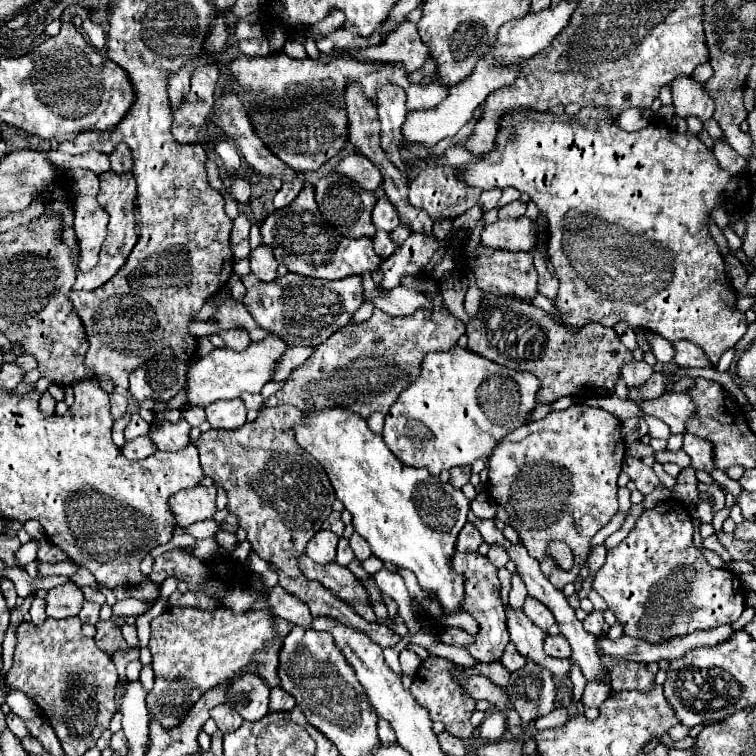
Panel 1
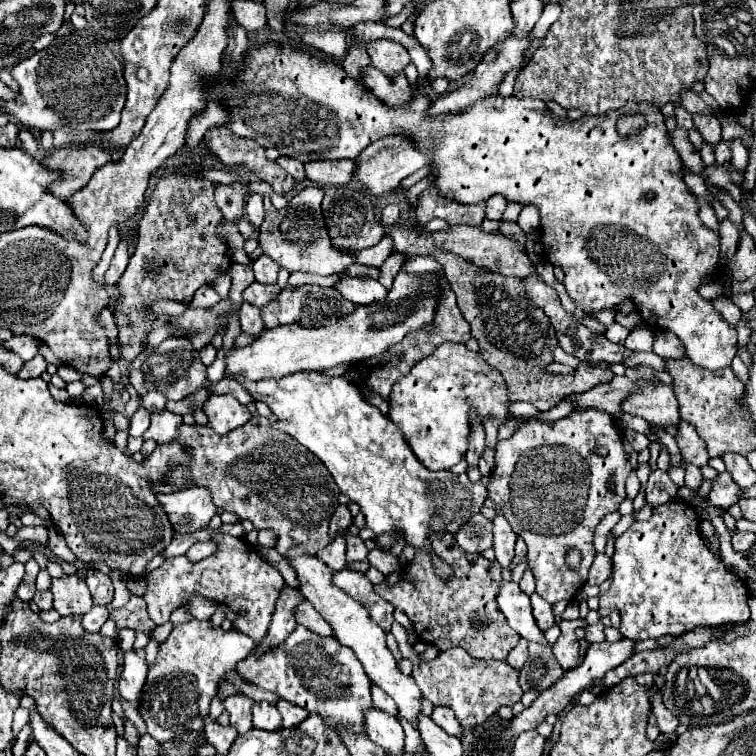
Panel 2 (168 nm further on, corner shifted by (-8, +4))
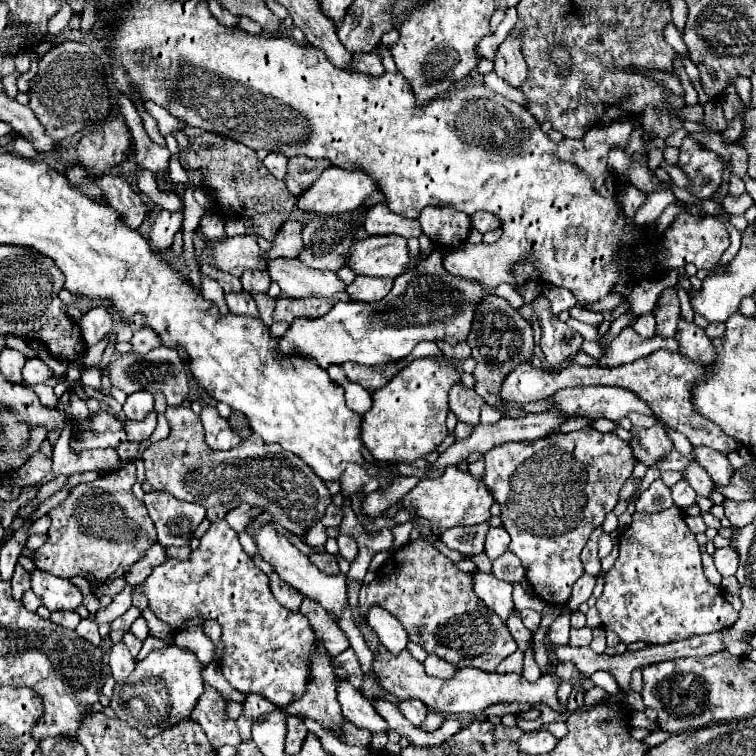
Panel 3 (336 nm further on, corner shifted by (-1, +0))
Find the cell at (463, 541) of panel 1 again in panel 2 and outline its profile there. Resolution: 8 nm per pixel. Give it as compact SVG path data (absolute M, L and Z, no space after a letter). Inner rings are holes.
M476 513L458 529L454 537L464 551L482 553L492 547L492 521L488 521L482 513Z

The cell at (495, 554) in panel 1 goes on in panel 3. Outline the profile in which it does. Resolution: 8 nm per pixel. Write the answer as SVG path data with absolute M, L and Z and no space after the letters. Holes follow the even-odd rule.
M495 527L489 529L487 533L487 541L485 541L485 555L495 561L497 557L501 557L509 547L509 533L503 527Z

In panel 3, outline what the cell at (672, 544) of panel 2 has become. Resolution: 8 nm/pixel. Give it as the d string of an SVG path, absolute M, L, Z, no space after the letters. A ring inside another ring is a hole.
M669 507L661 513L633 513L633 523L619 537L619 557L605 575L605 589L595 607L599 609L601 625L615 631L627 645L635 641L659 645L687 639L699 633L723 631L739 617L733 605L723 597L723 591L709 583L703 575L695 535L689 531L685 515L679 507Z

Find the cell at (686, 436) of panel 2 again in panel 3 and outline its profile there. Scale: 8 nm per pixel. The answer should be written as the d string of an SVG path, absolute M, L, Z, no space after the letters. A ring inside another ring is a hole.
M655 423L649 429L633 429L631 435L633 439L641 439L639 445L633 441L631 447L633 455L645 465L655 465L655 461L665 459L673 451L673 441L669 439L663 423Z

